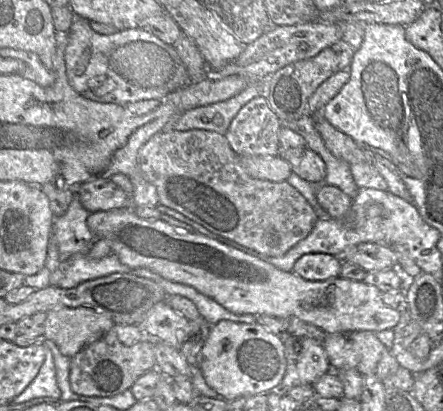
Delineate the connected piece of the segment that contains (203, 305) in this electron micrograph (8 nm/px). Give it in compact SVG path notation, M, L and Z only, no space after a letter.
M159 277L159 282L155 281L159 286L169 295L180 295L190 299L200 313L200 315L210 324L214 325L221 320L230 320L234 322L242 323L254 323L256 316L253 314L235 314L225 307L217 303L212 298L205 296L197 291L195 288L173 282L167 279Z

